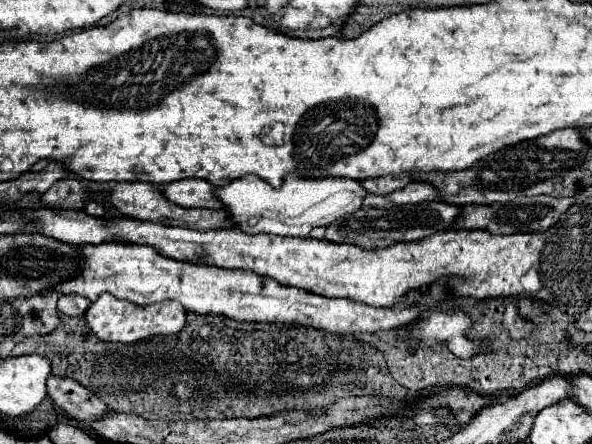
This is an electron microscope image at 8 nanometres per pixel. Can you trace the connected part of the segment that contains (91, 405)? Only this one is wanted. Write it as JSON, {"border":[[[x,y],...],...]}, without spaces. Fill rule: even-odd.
{"border":[[[50,375],[48,395],[56,401],[56,405],[60,405],[68,415],[72,415],[78,421],[94,423],[112,413],[110,407],[106,407],[106,403],[96,399],[86,387],[72,379],[60,379]]]}

